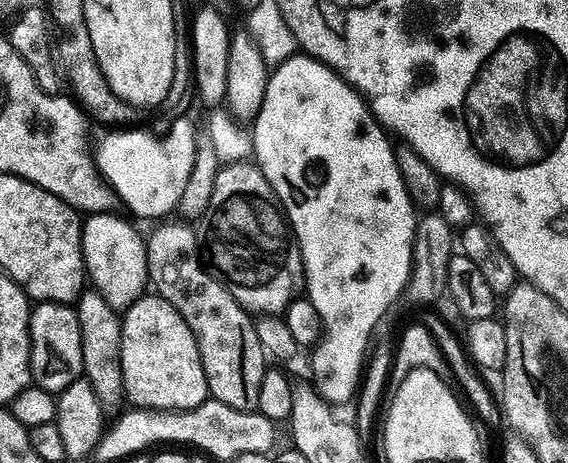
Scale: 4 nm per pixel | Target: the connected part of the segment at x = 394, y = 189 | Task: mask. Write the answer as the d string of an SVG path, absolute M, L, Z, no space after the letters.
M294 55L270 72L267 95L263 95L263 107L259 107L259 115L251 123L251 136L255 163L263 171L267 183L271 183L275 195L281 201L289 228L293 230L293 236L297 238L297 245L301 248L301 258L305 264L304 292L307 294L307 300L313 304L315 311L321 316L323 324L325 369L315 370L311 375L311 381L323 400L330 403L349 400L352 402L362 382L363 366L366 364L367 350L371 345L369 336L372 335L373 328L380 323L381 316L396 303L397 296L406 292L409 275L413 271L413 240L419 217L415 212L415 206L408 197L407 189L403 185L403 177L396 165L394 142L391 140L390 134L381 128L373 112L365 104L364 97L353 86L347 84L335 70L308 55Z

